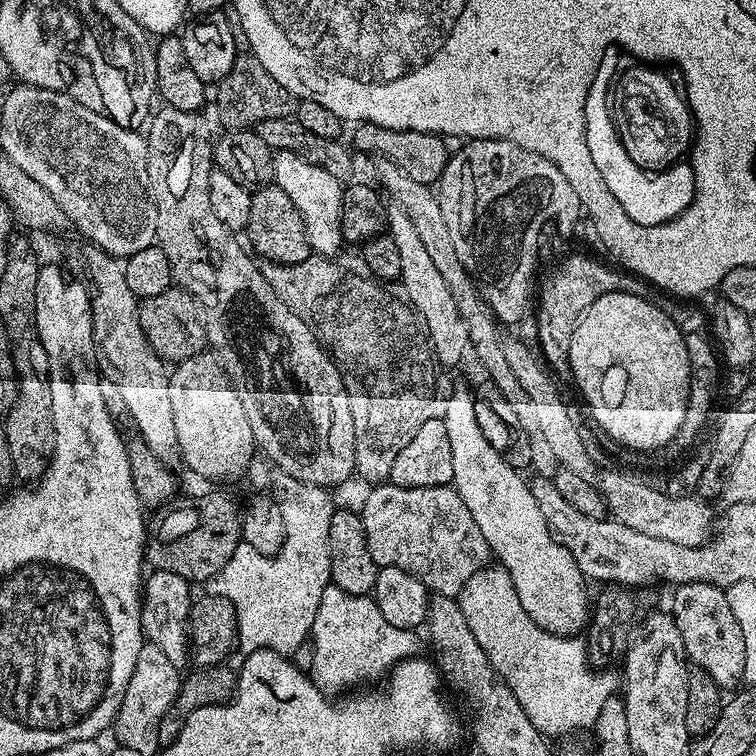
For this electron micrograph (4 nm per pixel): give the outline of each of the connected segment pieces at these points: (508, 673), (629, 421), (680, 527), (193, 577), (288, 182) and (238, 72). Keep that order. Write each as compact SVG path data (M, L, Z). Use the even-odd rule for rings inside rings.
M486 566L462 586L459 597L462 618L474 630L478 638L478 646L487 654L497 677L507 684L514 698L520 700L522 710L526 710L526 718L534 722L534 726L545 738L553 738L562 732L572 734L575 728L591 729L595 725L598 714L602 714L602 706L613 699L618 692L618 676L612 670L597 670L588 658L587 643L579 635L549 632L526 610L522 610L522 602L518 602L518 590L514 590L514 582L510 574L499 566Z
M629 292L602 294L586 310L578 330L574 330L574 338L570 338L568 361L575 387L580 387L604 436L645 454L659 453L676 437L686 418L690 386L690 358L686 358L684 337L685 333L657 304Z
M610 471L599 473L598 487L608 504L611 517L620 524L640 534L647 534L650 538L662 538L663 541L678 542L682 546L704 544L711 537L716 521L709 507L711 505L705 499L692 494L672 496L661 487L640 481L643 479L631 471Z
M220 492L188 500L185 504L175 504L165 507L159 513L160 521L153 528L151 525L147 533L147 563L153 569L178 574L189 582L211 582L222 570L222 566L226 566L228 553L242 542L241 505L236 505Z
M277 151L274 155L274 174L272 179L286 194L290 194L290 202L298 206L302 214L302 222L306 226L306 238L310 242L313 253L317 256L335 257L346 241L342 234L342 198L344 188L338 178L334 178L322 166L314 165L299 157L298 154Z
M251 54L237 55L234 66L230 66L230 74L220 81L215 92L216 108L232 130L248 130L268 118L286 119L296 114L298 97L275 78L270 78L270 74L266 74L266 66L262 66L262 62Z

